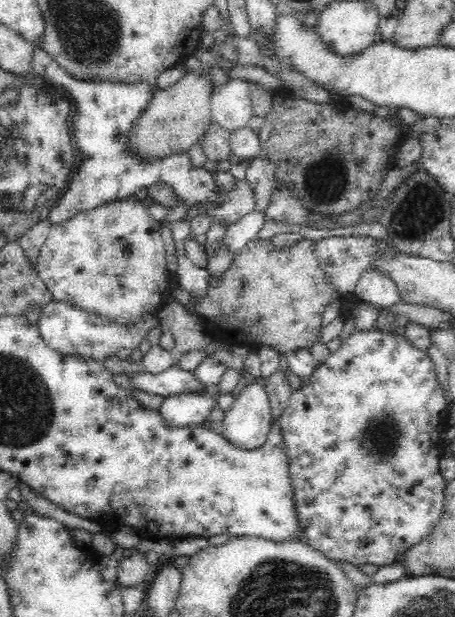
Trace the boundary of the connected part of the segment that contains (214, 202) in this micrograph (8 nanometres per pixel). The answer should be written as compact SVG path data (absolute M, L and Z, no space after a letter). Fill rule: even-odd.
M37 48L34 51L32 59L32 72L40 77L48 86L61 88L65 92L65 97L75 104L75 116L73 116L73 145L75 150L79 151L81 159L77 165L75 176L67 183L64 193L57 199L57 204L49 207L47 222L52 225L61 224L67 220L71 220L73 216L81 214L81 212L89 212L94 208L111 204L116 200L125 200L129 197L137 196L142 188L149 188L153 183L167 183L175 194L178 200L192 202L193 204L209 203L209 210L205 212L211 215L211 220L223 219L227 226L236 223L240 218L243 218L249 212L254 210L254 198L250 186L244 181L237 182L237 186L227 194L222 196L216 189L213 174L205 171L203 168L193 168L191 166L188 155L175 154L175 156L167 156L161 160L153 160L145 162L136 158L128 148L126 148L126 140L128 132L133 128L133 122L141 116L141 111L148 105L148 100L152 97L152 92L156 90L155 86L150 88L146 84L123 84L122 82L105 82L103 80L77 80L67 74L57 63L51 60L47 53Z

